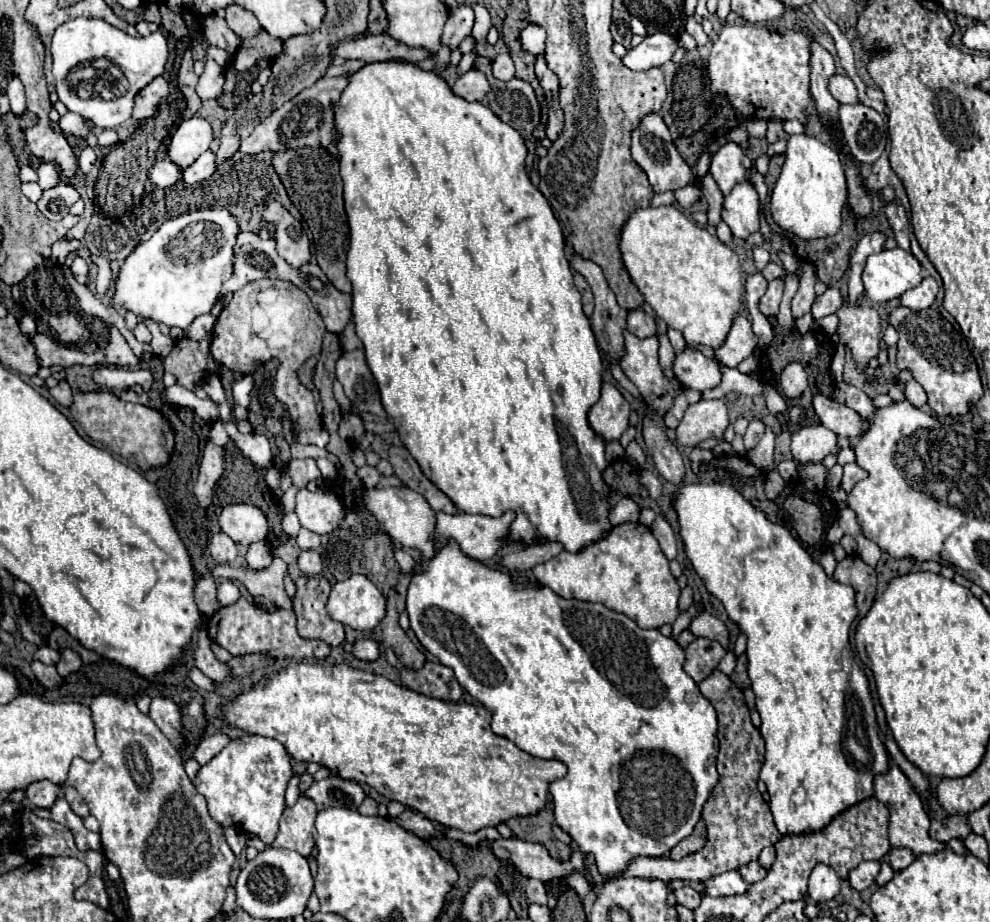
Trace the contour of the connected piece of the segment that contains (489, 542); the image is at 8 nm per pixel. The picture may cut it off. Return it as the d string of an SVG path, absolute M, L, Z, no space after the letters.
M436 512L436 528L444 540L458 542L460 550L474 560L490 560L502 548L508 524L514 520L514 512L506 512L500 518L480 514L444 514Z

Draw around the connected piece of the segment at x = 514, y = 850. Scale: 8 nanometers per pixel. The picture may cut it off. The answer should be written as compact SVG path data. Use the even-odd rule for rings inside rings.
M500 838L500 840L480 840L476 846L486 846L492 850L492 854L498 860L512 862L520 874L528 878L538 878L542 882L548 882L550 878L562 878L574 870L584 874L584 856L574 850L568 862L552 860L550 854L542 844L524 842L520 838Z

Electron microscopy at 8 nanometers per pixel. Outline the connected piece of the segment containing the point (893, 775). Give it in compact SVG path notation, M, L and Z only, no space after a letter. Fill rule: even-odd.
M890 766L890 770L886 774L874 778L874 796L880 802L884 802L890 810L890 844L892 844L892 848L908 848L914 852L914 856L932 854L932 852L940 852L942 848L946 848L946 844L930 838L930 834L928 834L930 818L924 812L920 796L916 794L916 790L912 788L912 784L908 782L908 778L904 776L904 772L898 766Z

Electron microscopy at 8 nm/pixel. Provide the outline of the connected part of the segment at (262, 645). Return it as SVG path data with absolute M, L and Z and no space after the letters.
M244 598L238 602L220 608L210 616L208 622L208 634L210 638L226 648L232 656L242 656L250 652L262 652L270 658L316 658L322 660L330 654L330 646L322 640L306 640L300 638L296 632L296 614L292 610L274 610L266 612L254 604L248 604Z

